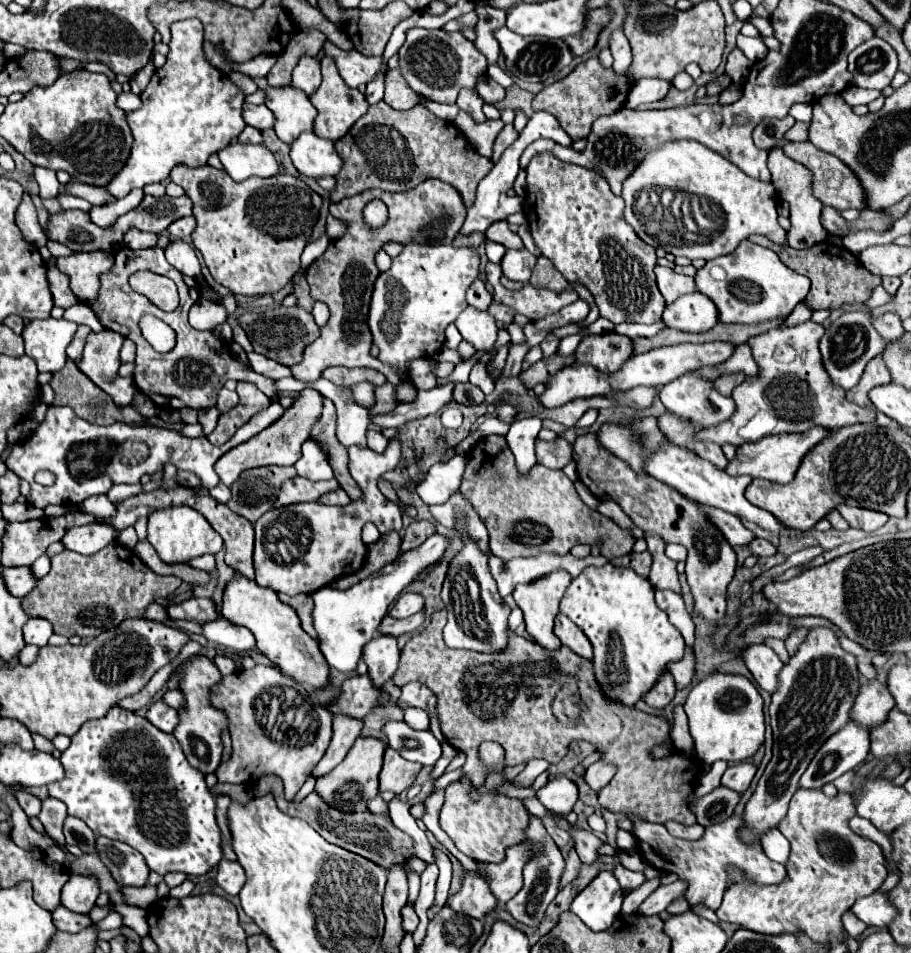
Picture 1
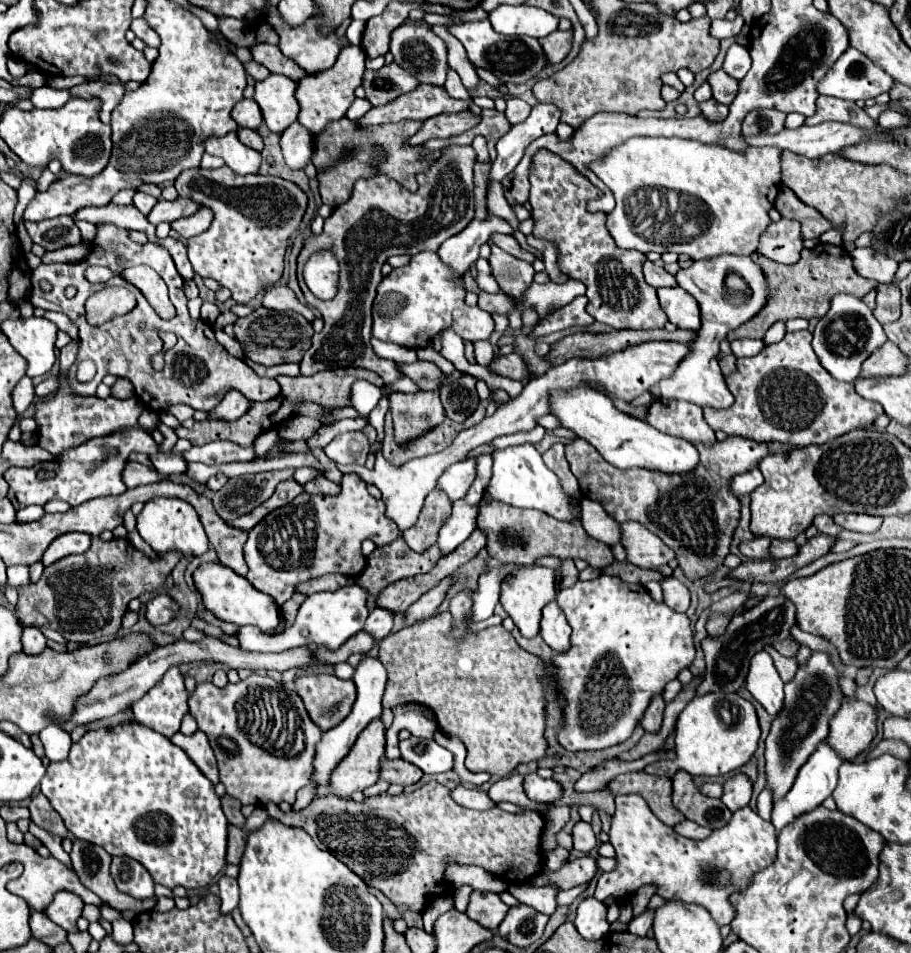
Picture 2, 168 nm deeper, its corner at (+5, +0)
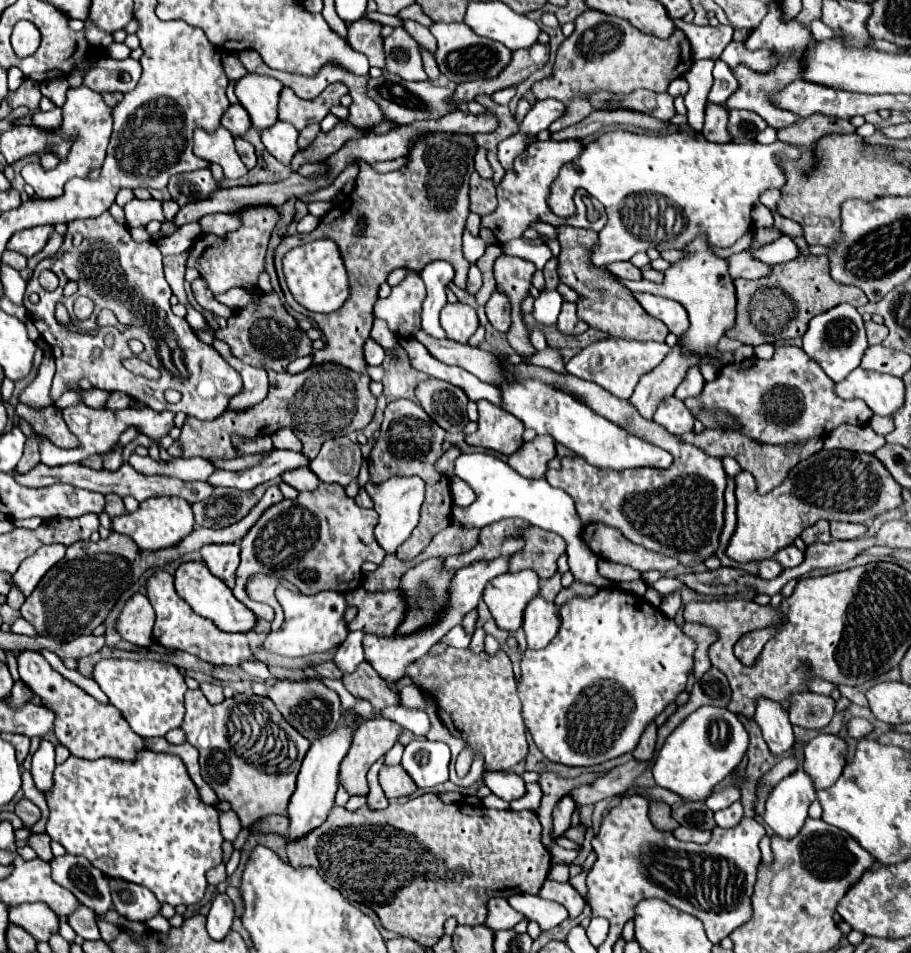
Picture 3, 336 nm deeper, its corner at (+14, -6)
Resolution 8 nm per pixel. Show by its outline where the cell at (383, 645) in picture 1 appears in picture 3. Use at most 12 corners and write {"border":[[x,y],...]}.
{"border":[[356,714],[312,742],[288,804],[288,842],[332,810]]}

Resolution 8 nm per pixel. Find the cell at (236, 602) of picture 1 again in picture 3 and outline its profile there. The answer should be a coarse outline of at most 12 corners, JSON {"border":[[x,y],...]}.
{"border":[[202,562],[174,584],[196,614],[224,632],[250,632],[256,616]]}

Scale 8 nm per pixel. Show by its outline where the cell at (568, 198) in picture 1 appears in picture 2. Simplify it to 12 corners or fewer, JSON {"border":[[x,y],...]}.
{"border":[[561,156],[529,172],[533,236],[615,330],[663,328],[647,256],[623,250]]}

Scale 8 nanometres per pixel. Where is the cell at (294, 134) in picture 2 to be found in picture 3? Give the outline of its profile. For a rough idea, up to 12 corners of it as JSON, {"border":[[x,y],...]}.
{"border":[[288,122],[260,132],[268,152],[290,164],[298,132]]}

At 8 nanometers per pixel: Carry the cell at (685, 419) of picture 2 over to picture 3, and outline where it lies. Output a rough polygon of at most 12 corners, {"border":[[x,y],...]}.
{"border":[[676,396],[660,400],[654,420],[676,436],[692,432],[694,416]]}

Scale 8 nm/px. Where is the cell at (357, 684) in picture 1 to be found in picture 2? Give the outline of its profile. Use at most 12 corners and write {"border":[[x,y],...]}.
{"border":[[299,676],[295,686],[323,732],[343,722],[357,698],[353,680]]}

